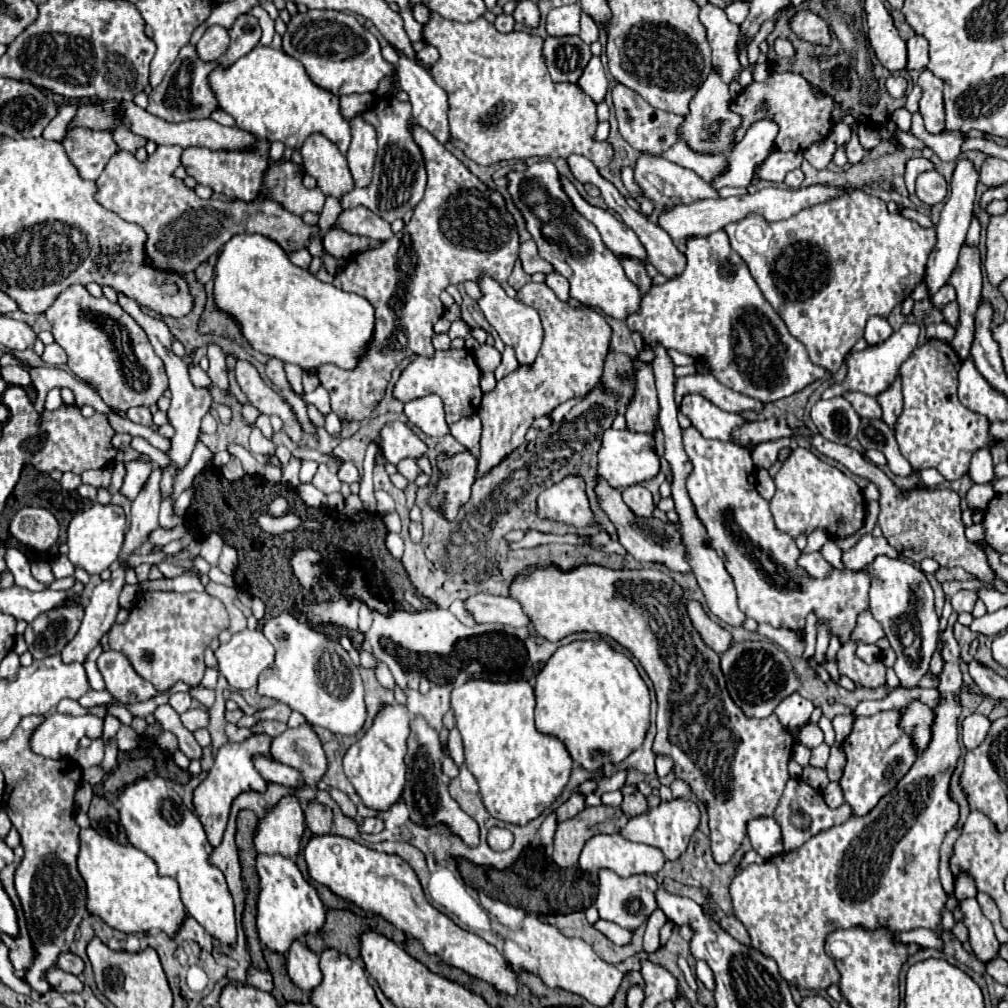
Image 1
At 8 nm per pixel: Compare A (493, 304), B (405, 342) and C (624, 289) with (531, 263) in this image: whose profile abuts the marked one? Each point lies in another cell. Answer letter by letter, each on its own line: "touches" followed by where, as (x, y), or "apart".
A: apart
B: touches (518, 250)
C: touches (540, 255)

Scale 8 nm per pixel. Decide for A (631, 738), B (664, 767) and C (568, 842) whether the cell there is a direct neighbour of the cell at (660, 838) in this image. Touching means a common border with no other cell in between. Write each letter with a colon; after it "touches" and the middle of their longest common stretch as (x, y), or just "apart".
A: apart
B: apart
C: touches (623, 826)

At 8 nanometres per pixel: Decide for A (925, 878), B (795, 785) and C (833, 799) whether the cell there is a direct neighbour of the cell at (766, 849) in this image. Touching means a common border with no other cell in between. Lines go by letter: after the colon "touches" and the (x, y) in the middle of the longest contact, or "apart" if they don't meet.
A: touches (774, 856)
B: touches (780, 832)
C: apart

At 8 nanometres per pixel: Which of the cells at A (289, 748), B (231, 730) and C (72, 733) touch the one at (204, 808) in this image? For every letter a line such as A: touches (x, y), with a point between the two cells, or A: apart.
A: touches (271, 747)
B: touches (239, 741)
C: apart

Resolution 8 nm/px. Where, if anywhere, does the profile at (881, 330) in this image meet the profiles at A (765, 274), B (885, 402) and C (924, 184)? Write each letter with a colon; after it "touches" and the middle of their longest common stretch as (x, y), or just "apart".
A: touches (868, 320)
B: apart
C: apart

